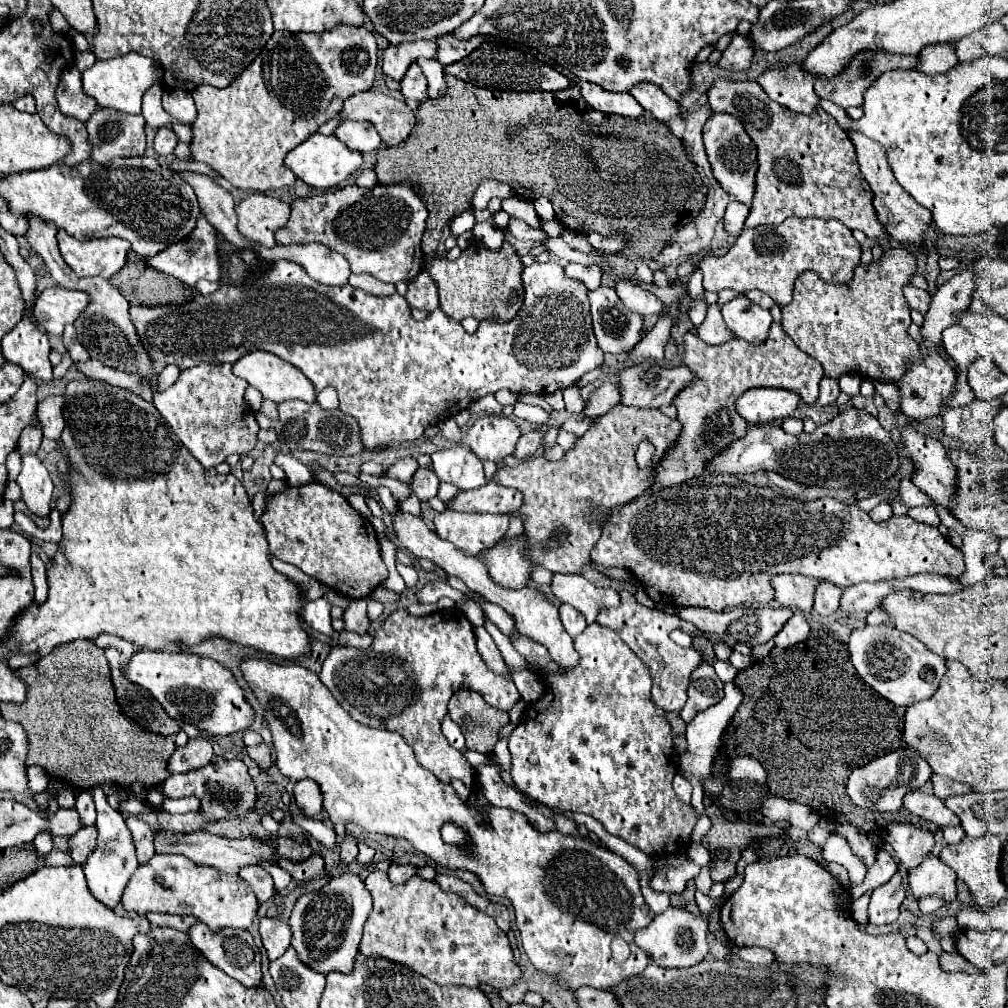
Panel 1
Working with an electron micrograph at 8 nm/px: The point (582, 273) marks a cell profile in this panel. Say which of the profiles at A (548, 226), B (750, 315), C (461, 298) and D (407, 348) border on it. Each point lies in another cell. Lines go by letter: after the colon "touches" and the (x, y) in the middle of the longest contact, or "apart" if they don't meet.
A: apart
B: apart
C: apart
D: touches (575, 279)

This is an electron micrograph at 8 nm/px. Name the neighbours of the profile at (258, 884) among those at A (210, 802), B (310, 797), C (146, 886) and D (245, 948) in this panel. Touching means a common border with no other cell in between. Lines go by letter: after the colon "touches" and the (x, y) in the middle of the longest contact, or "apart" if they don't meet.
A: apart
B: apart
C: touches (249, 887)
D: apart

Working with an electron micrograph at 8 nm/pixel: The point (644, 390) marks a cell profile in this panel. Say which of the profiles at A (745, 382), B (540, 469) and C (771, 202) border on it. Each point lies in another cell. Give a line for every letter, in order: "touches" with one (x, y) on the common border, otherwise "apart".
A: touches (685, 386)
B: touches (638, 407)
C: apart

